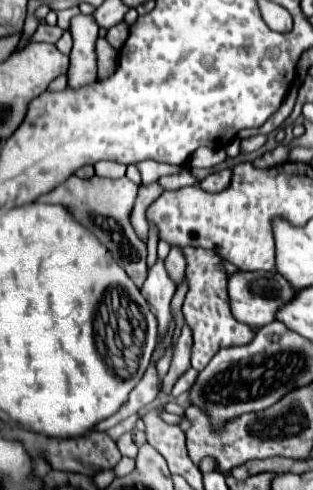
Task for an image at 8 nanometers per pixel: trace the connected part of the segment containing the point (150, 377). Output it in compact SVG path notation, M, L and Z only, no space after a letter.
M150 366L148 370L146 370L146 374L144 374L144 378L138 382L138 386L130 392L130 398L128 398L128 402L114 414L114 416L110 416L110 418L106 418L106 420L102 420L100 424L96 424L92 431L96 432L105 432L110 428L110 426L114 426L114 424L118 424L120 420L124 420L124 418L128 418L128 416L132 416L132 414L136 414L142 406L146 406L148 402L152 402L154 398L156 398L156 394L158 394L158 380L156 380L156 368L154 366Z

